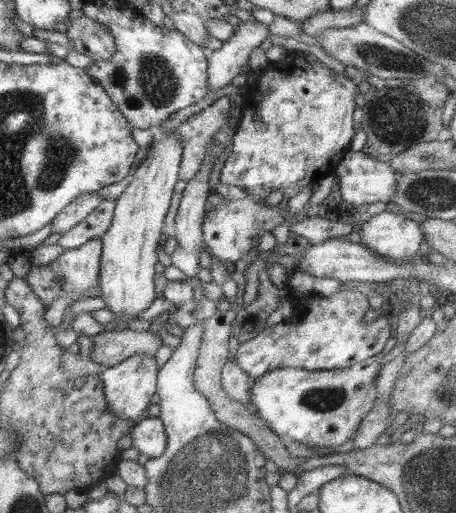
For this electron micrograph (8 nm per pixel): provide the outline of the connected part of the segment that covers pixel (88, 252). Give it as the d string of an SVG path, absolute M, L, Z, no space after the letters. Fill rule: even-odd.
M94 239L73 250L66 250L46 266L31 265L25 280L28 289L45 305L50 305L60 292L72 292L77 300L83 299L85 292L97 287L99 274L99 258L101 254L101 239Z

